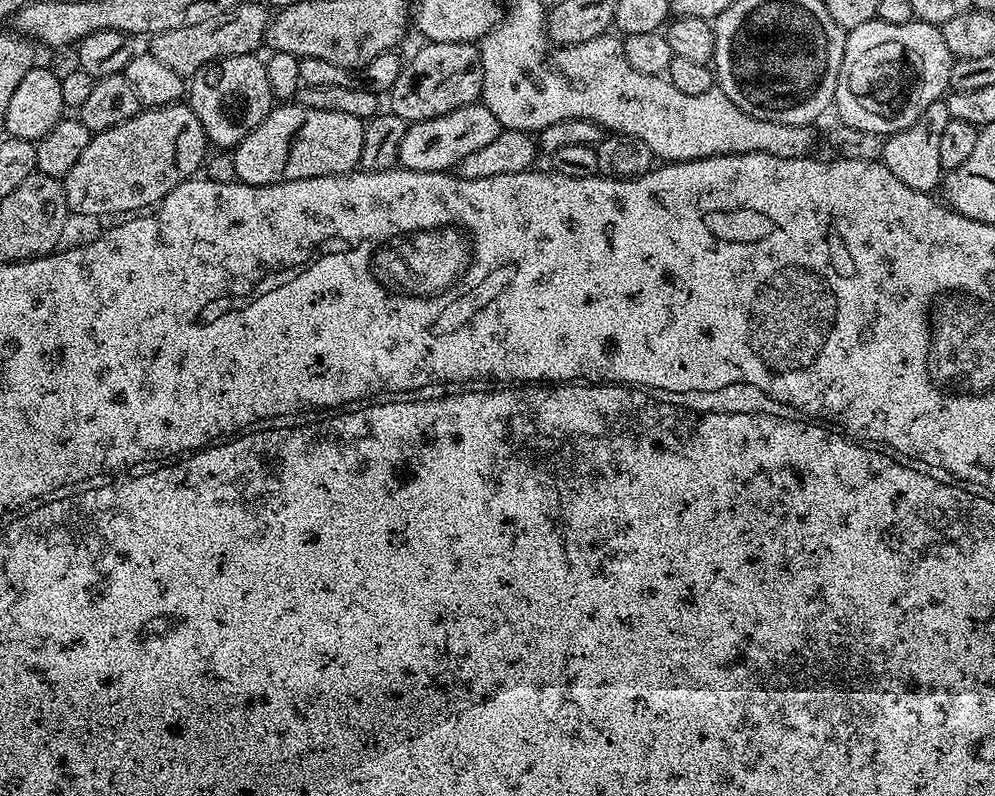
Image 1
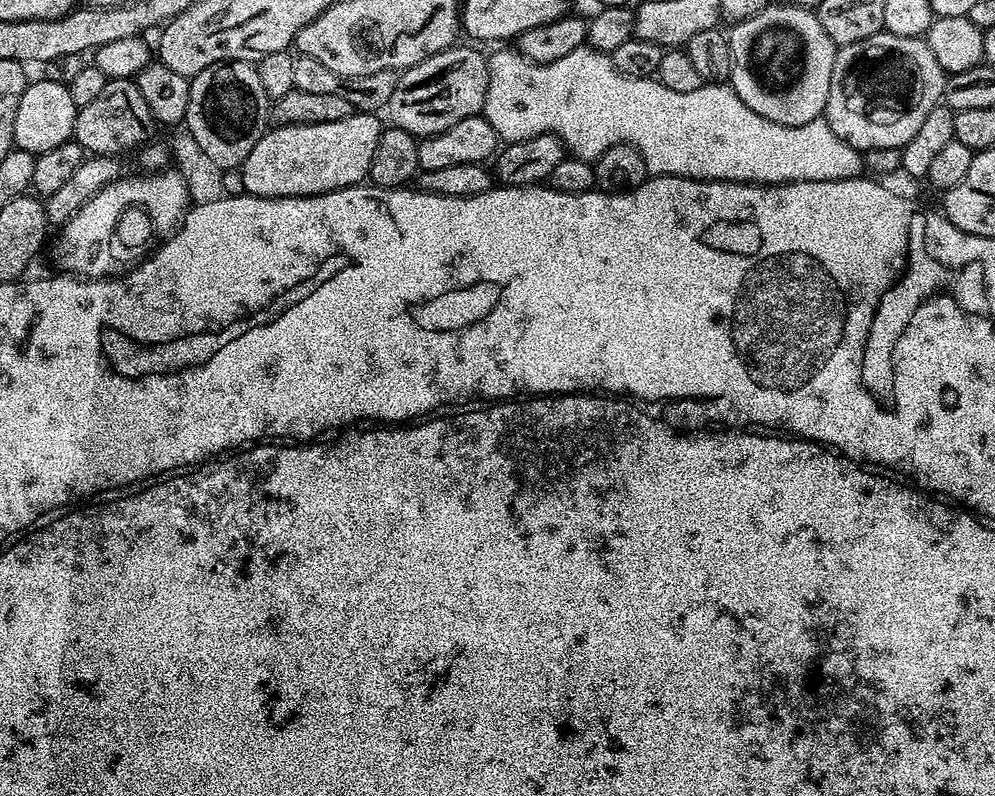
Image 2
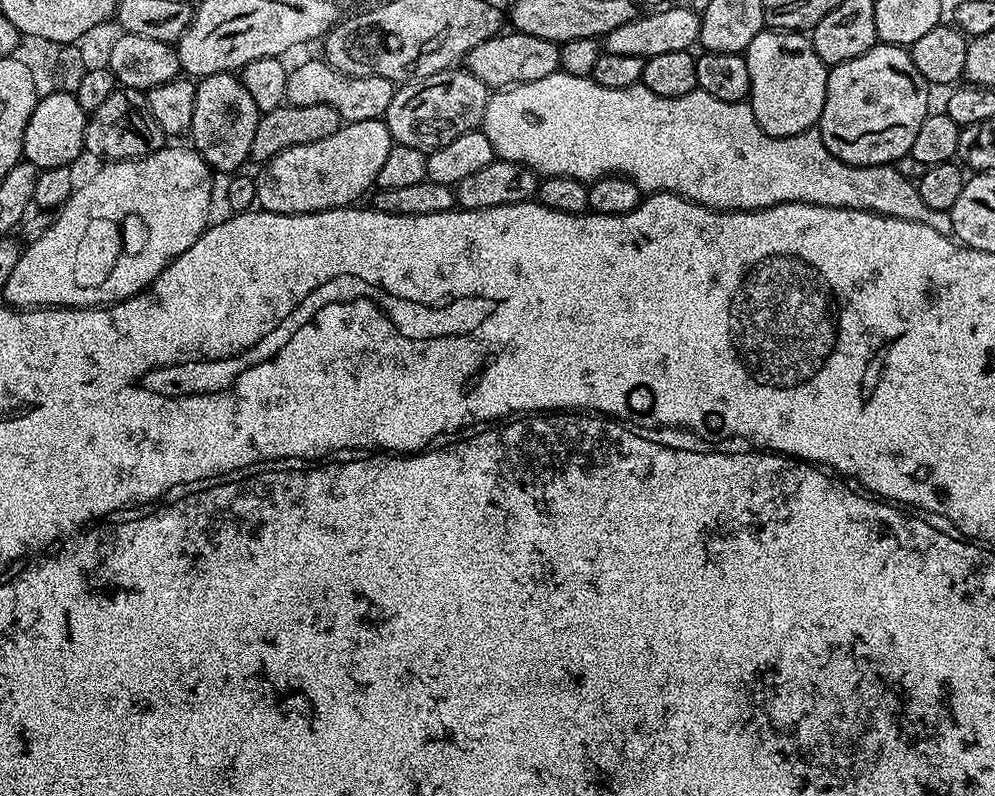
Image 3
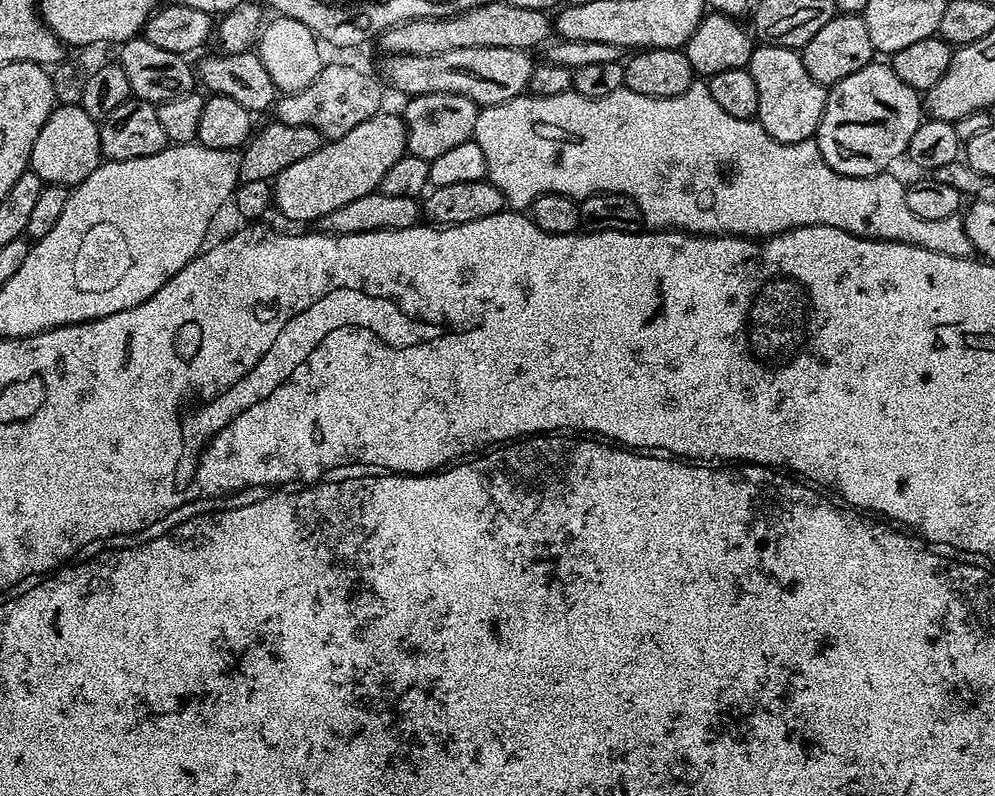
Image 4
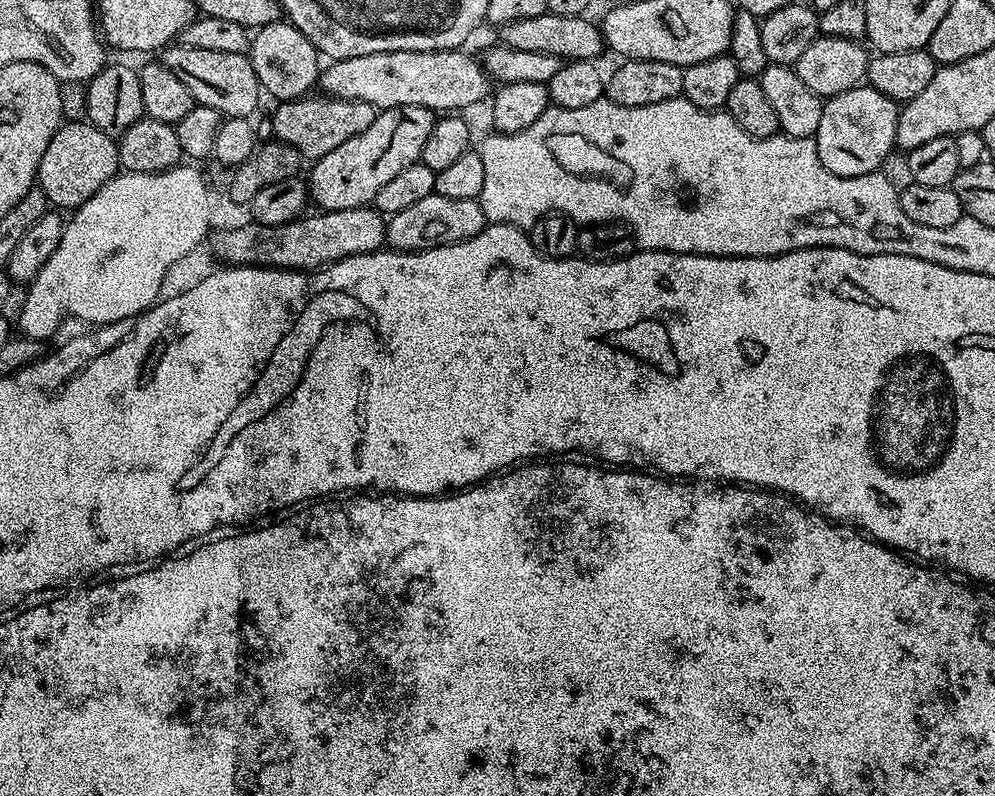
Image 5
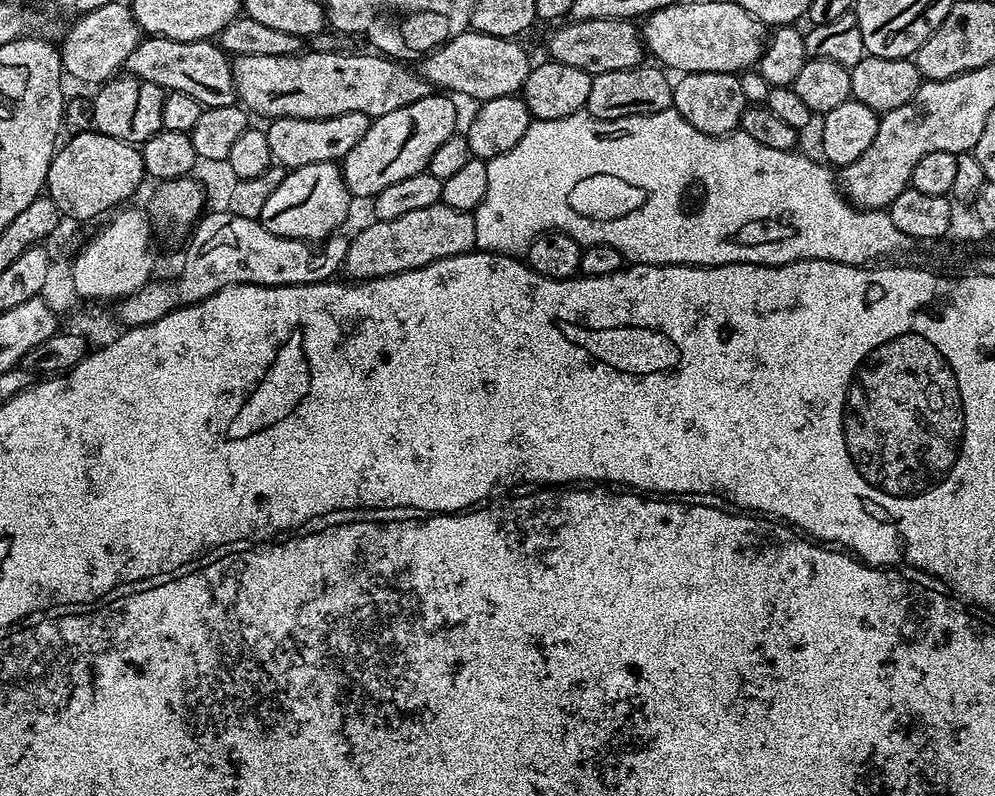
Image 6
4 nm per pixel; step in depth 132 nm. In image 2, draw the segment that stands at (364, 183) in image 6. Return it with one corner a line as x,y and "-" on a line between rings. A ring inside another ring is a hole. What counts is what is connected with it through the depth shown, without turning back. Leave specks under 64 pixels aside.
353,111
350,118
342,118
342,122
318,122
317,124
284,124
281,126
269,127
262,138
258,138
258,142
254,146
254,150
250,150
250,154
244,159
240,165
239,171
242,174
242,182
244,183
244,191
250,196
261,196
262,198
278,198
279,196
317,196
318,194
326,194
334,190
342,190
343,188
353,188
356,184
364,184
369,179
368,171
374,162
374,150
378,150
378,138
382,131
381,117
370,112

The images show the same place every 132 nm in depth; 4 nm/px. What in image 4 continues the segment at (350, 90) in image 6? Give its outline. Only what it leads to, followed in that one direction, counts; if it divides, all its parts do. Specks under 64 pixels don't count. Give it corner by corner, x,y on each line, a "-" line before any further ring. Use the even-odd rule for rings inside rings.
474,46
429,56
389,55
384,64
383,79
389,85
392,83
398,91
405,92
408,98
435,92
462,94
477,106
489,108
525,95
534,67
534,60
528,56
531,55
523,48
506,46

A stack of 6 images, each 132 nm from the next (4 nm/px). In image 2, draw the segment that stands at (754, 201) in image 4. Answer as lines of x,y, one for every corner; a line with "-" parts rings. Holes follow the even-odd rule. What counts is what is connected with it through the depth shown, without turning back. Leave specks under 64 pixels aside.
504,46
501,52
496,52
493,56
487,57
488,62
488,89
486,90
486,102
482,113
494,126
497,137
501,141
517,144
523,140
529,140
535,136
541,136
547,132
552,136
557,136
564,143
565,149
579,160
595,162
603,152
610,150
610,146
615,144
633,144
646,158
646,166
649,173
657,176
681,176
691,180
728,180
732,184
793,184
794,182
830,182
831,180
845,180
861,175
865,171
864,157
857,148
842,142
834,130
830,130
827,119
821,118
814,122
806,122
802,126
782,126
778,122
770,122
770,118
762,118
762,114
754,114
742,98
733,90
728,82
706,82
698,90
690,90
690,94
678,94
678,90
666,90
659,80
643,80
642,78
630,78
622,74
614,66
611,55
607,52
599,52
597,48
585,46
574,50
574,54
566,54
566,58
558,58
558,62
549,64
539,64
530,62
521,52

